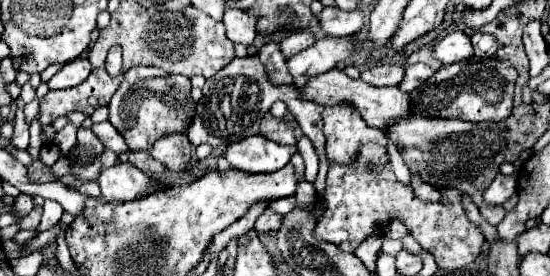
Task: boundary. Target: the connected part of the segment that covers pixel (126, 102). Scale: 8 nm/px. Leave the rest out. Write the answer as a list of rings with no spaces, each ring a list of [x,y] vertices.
[[[131,67],[109,103],[109,121],[123,135],[131,151],[147,151],[161,135],[185,131],[195,103],[191,101],[191,83],[187,77],[171,75],[159,67]]]

